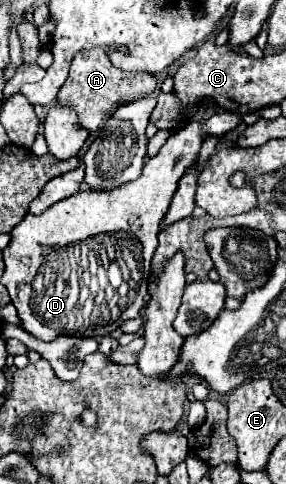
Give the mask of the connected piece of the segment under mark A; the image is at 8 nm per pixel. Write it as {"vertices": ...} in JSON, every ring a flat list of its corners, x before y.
{"vertices":[[92,47,82,53,76,53,72,65,70,65,70,75,66,83,62,85,58,93,58,103,60,105,74,105,80,125,88,131,100,129,118,109,118,105,124,105,126,101,132,101,134,97,148,97,156,91,156,77,150,73,126,73,118,67,112,65,110,61,110,47]]}

